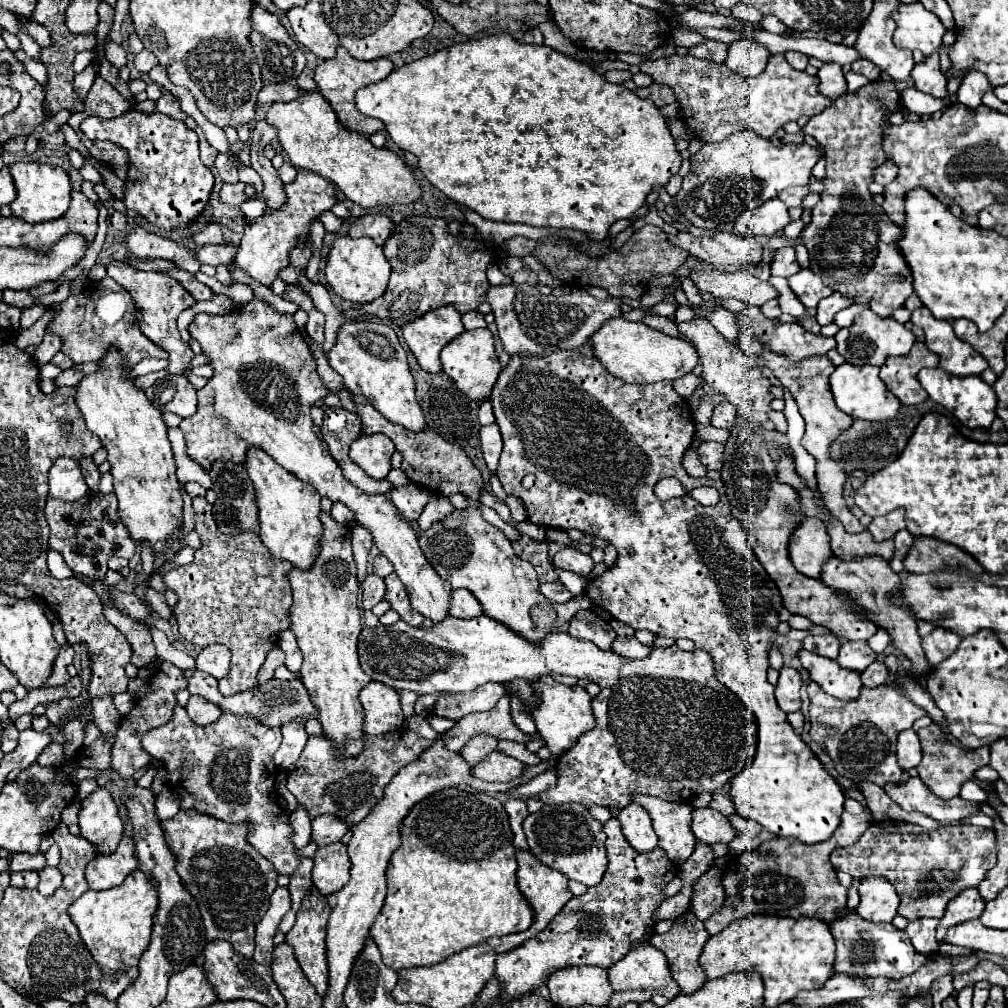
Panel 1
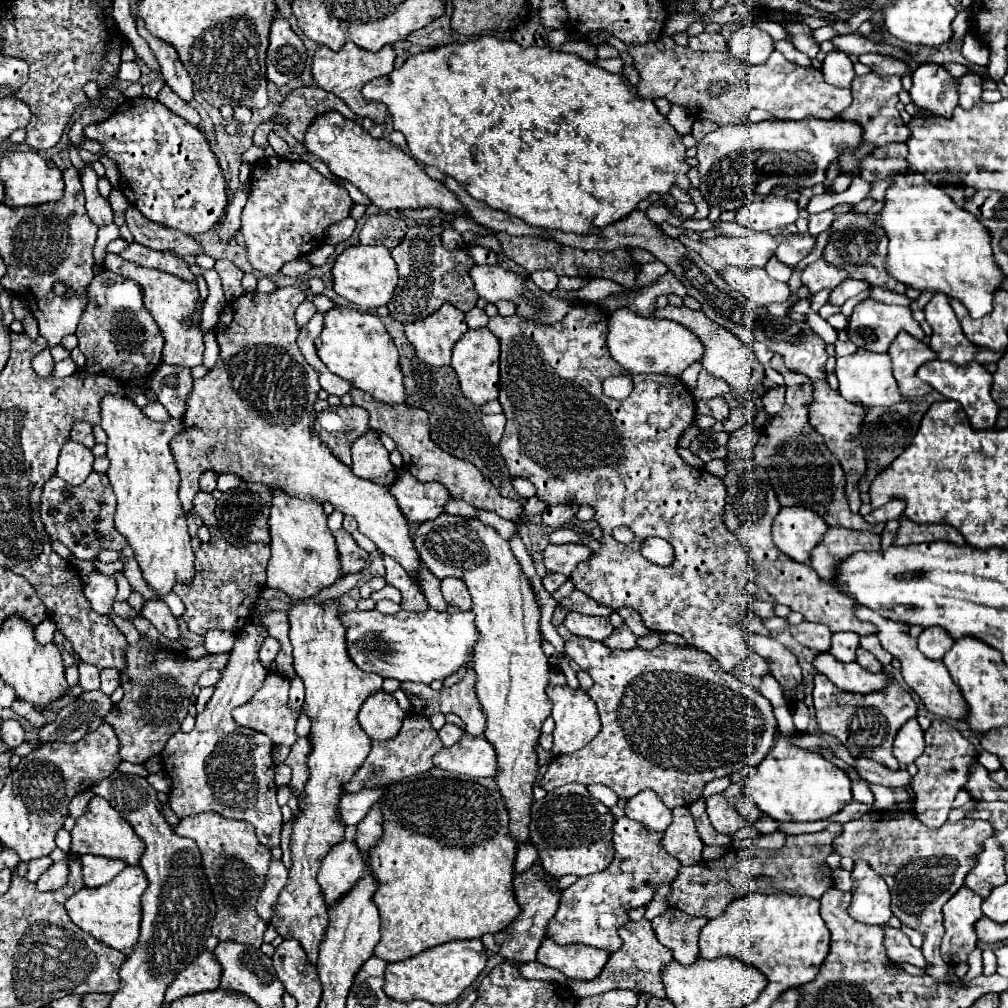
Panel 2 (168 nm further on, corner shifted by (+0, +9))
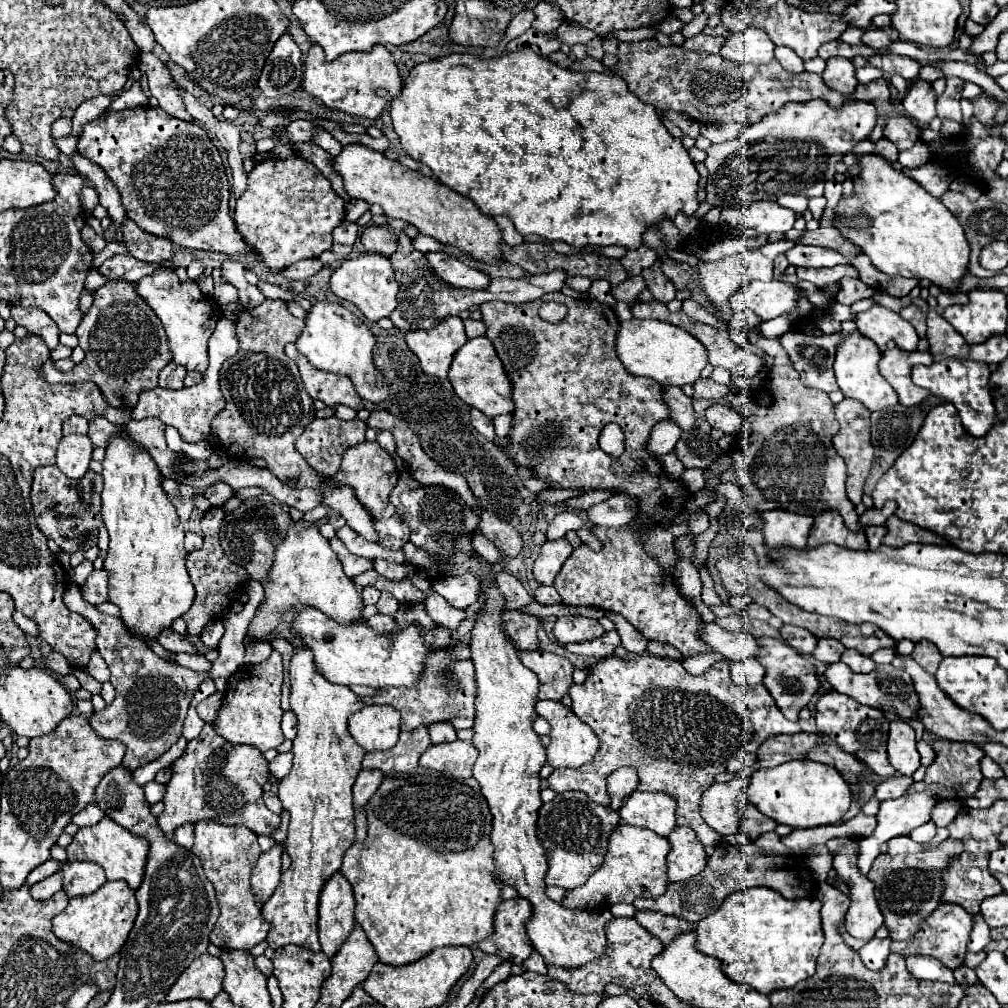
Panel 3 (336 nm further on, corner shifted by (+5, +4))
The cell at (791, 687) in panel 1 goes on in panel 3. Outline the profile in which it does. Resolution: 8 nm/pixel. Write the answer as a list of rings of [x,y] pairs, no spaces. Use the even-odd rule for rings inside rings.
[[[705,624],[701,628],[701,638],[729,660],[743,660],[743,656],[757,660],[757,652],[761,650],[761,644],[755,636],[747,632],[729,632],[717,624]]]

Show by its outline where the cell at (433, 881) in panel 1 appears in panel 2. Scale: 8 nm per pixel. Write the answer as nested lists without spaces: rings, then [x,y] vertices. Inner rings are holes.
[[[432,767],[430,771],[406,779],[402,783],[394,783],[390,787],[386,787],[386,795],[384,795],[384,803],[382,803],[382,837],[378,839],[378,843],[368,851],[368,865],[372,869],[372,875],[378,877],[378,889],[374,891],[372,901],[376,903],[378,911],[380,911],[380,943],[376,945],[376,955],[384,961],[402,961],[408,959],[412,955],[418,955],[430,947],[448,943],[452,939],[480,939],[486,933],[496,933],[506,929],[506,925],[518,917],[520,909],[514,897],[514,889],[512,889],[512,879],[514,879],[514,857],[516,857],[516,843],[512,841],[512,837],[508,835],[508,811],[504,807],[504,799],[498,791],[494,789],[486,789],[484,785],[478,785],[474,781],[462,781],[462,779],[452,779],[448,775],[444,775],[446,771]]]

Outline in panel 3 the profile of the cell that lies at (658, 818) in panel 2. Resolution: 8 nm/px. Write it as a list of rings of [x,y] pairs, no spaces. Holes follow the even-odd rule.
[[[633,792],[621,806],[619,816],[625,824],[643,826],[659,836],[667,836],[675,828],[675,800],[665,792]]]

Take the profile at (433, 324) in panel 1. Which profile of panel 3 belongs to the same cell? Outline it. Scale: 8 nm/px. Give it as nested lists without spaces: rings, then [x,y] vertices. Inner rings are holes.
[[[445,318],[429,330],[413,330],[405,334],[405,342],[421,362],[425,374],[447,378],[453,354],[467,342],[461,318]]]

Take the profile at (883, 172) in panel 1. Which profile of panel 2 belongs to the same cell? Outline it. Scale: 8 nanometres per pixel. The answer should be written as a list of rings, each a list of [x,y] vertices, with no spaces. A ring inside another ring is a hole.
[[[888,143],[874,149],[874,157],[906,157],[906,155],[908,155],[906,143]]]

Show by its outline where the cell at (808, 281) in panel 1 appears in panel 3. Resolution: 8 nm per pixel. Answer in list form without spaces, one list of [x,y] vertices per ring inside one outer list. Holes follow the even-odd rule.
[[[849,264],[843,266],[833,266],[833,268],[797,268],[797,278],[811,282],[815,286],[831,286],[837,284],[841,278],[853,276],[857,278],[857,270]]]

